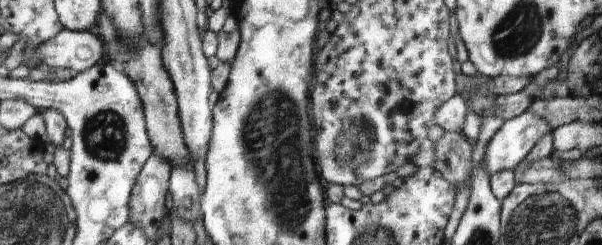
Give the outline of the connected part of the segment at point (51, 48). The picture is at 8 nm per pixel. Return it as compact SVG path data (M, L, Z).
M65 28L54 40L49 40L34 53L31 51L24 52L24 62L32 61L35 66L40 63L48 63L51 67L70 68L74 72L83 73L102 63L106 56L106 46L104 40L90 31L73 31Z

